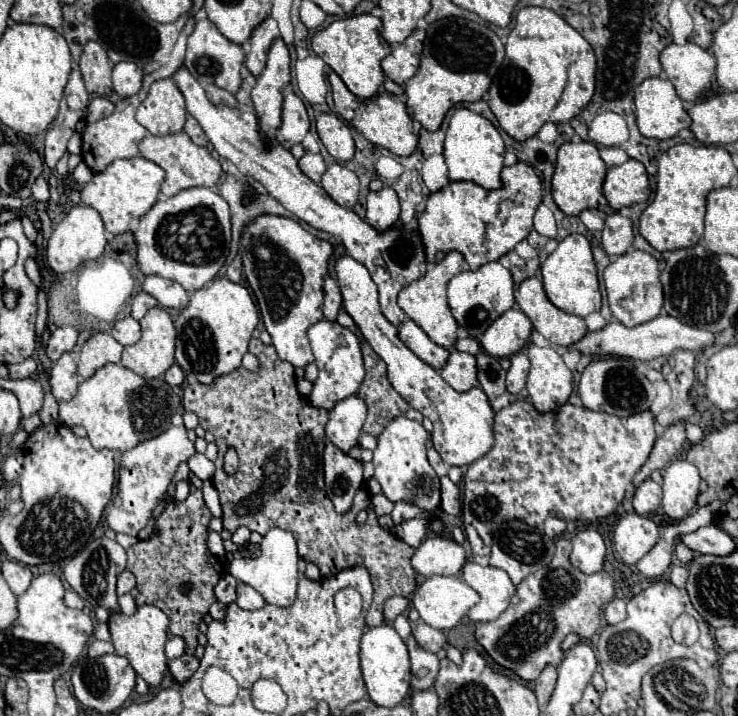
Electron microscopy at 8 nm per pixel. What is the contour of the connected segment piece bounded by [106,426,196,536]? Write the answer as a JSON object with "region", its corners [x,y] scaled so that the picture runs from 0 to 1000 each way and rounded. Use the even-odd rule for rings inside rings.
{"region":[[[230,595],[222,606],[190,617],[184,626],[165,634],[163,665],[160,665],[160,687],[152,698],[152,707],[144,718],[144,729],[154,743],[168,743],[173,749],[184,749],[203,726],[206,709],[222,698],[228,676],[238,654],[263,637],[263,617],[255,615],[249,595]]]}

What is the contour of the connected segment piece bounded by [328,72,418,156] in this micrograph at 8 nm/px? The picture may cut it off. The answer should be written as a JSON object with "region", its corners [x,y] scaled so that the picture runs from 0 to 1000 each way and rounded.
{"region":[[[444,101],[444,112],[447,112],[447,120],[450,120],[450,137],[453,137],[455,156],[474,176],[480,176],[485,184],[491,184],[507,204],[518,204],[518,207],[528,209],[531,215],[537,215],[537,218],[556,218],[564,209],[566,190],[561,187],[558,165],[553,162],[547,142],[542,142],[534,131],[512,128],[509,134],[493,140],[493,137],[480,134],[455,101]]]}

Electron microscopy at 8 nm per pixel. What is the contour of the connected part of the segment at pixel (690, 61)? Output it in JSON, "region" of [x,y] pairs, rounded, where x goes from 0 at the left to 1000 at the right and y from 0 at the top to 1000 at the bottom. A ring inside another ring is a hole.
{"region":[[[938,59],[905,61],[894,75],[894,88],[924,140],[943,140],[951,126],[962,123],[970,95],[970,81]]]}

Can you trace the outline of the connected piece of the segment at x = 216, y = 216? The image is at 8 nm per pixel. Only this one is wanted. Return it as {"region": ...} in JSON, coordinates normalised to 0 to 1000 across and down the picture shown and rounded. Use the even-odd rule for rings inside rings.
{"region":[[[255,263],[255,265],[247,265],[241,268],[238,274],[222,279],[222,282],[211,282],[198,302],[192,302],[190,307],[190,318],[184,321],[184,338],[187,338],[187,372],[195,383],[211,383],[211,385],[220,385],[220,388],[228,388],[228,391],[236,391],[241,397],[249,399],[252,408],[263,408],[263,405],[271,405],[276,402],[282,394],[287,394],[295,383],[295,377],[304,372],[306,360],[309,360],[309,352],[312,352],[312,296],[309,296],[309,285],[306,279],[287,263]]]}

